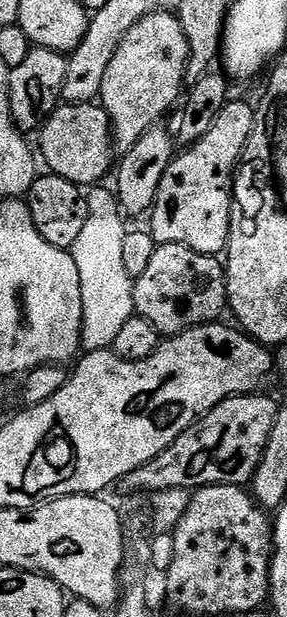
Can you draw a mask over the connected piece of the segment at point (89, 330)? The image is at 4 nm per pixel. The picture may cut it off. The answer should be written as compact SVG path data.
M97 189L94 194L94 229L87 235L83 243L84 255L76 258L78 264L78 280L82 280L82 336L81 347L87 352L98 352L99 350L111 350L114 340L118 337L120 330L125 326L126 320L134 316L132 305L132 287L134 279L122 261L122 240L126 233L126 215L120 209L120 201L116 199L111 189Z

